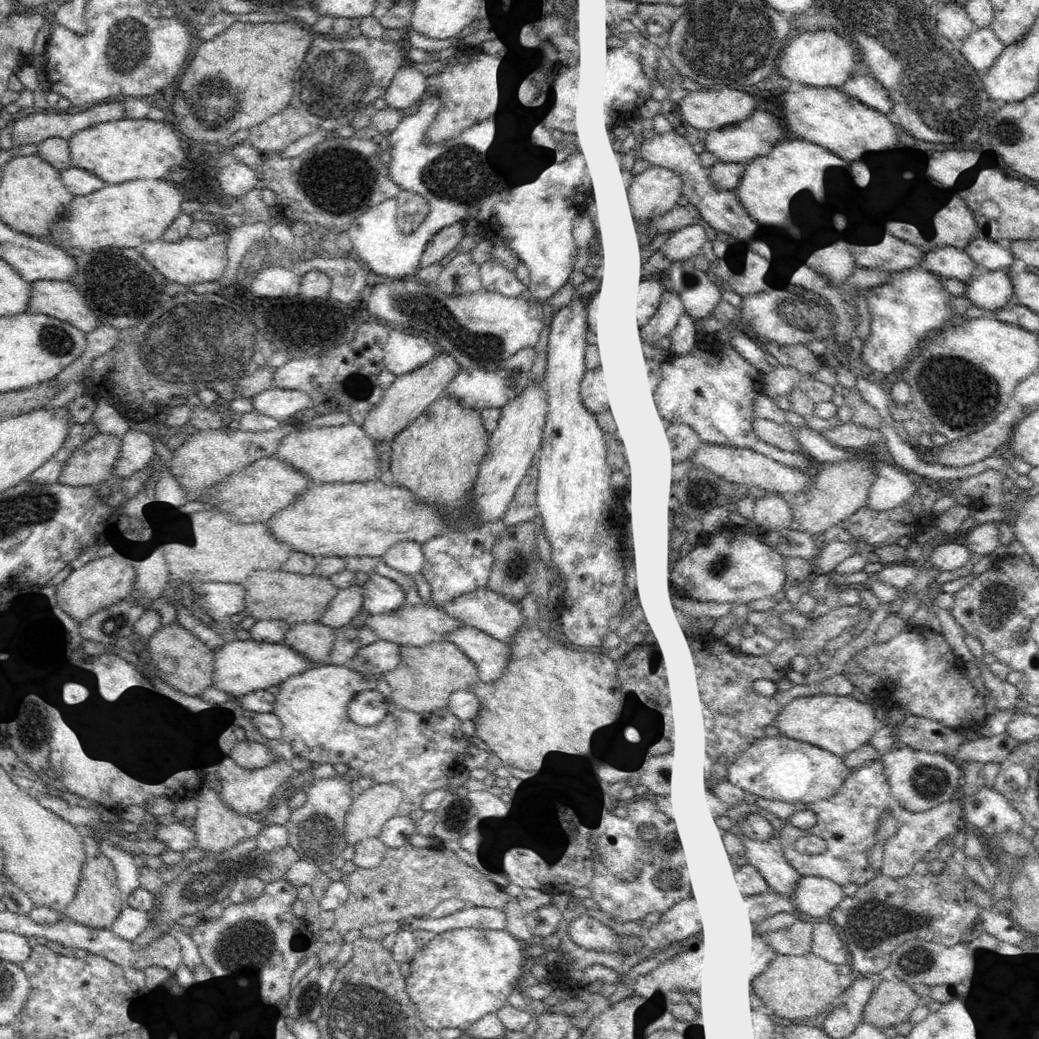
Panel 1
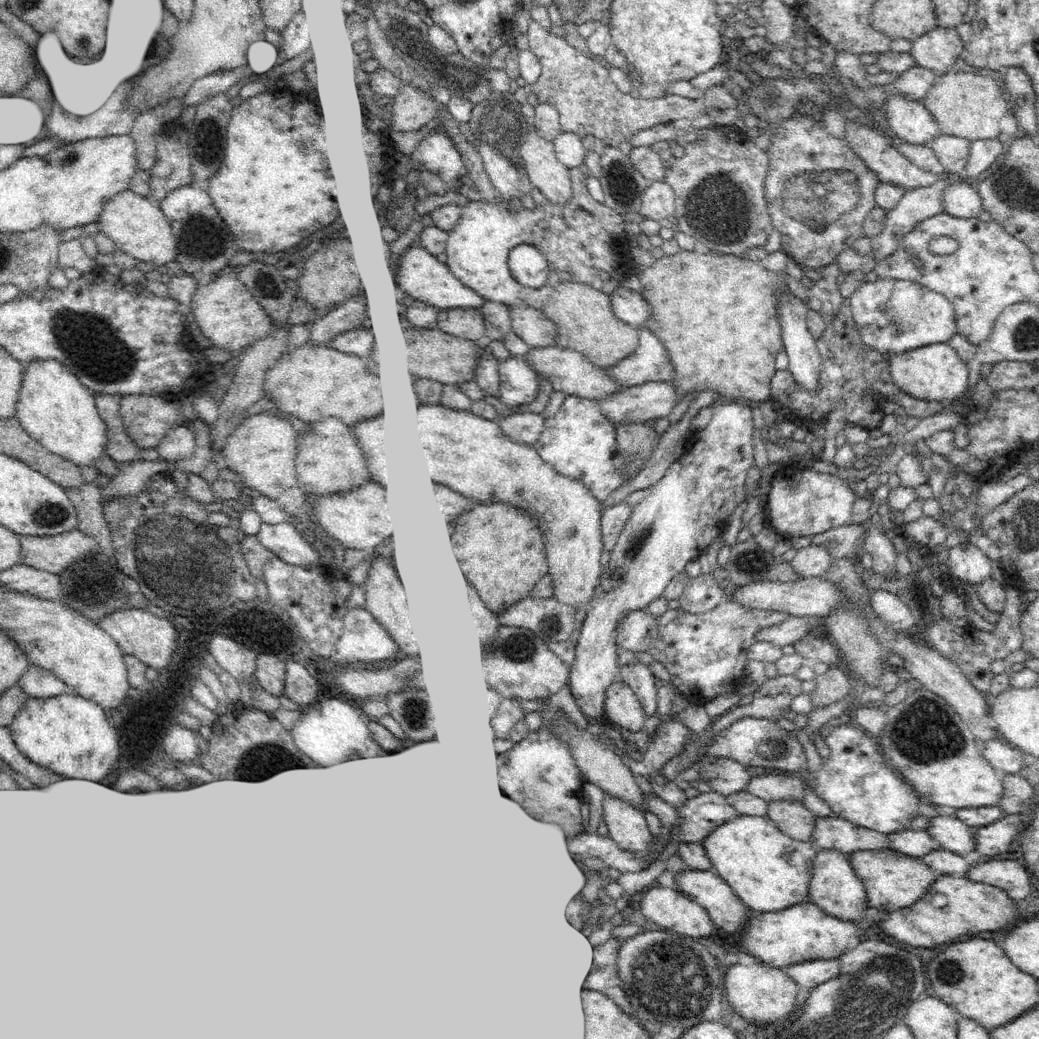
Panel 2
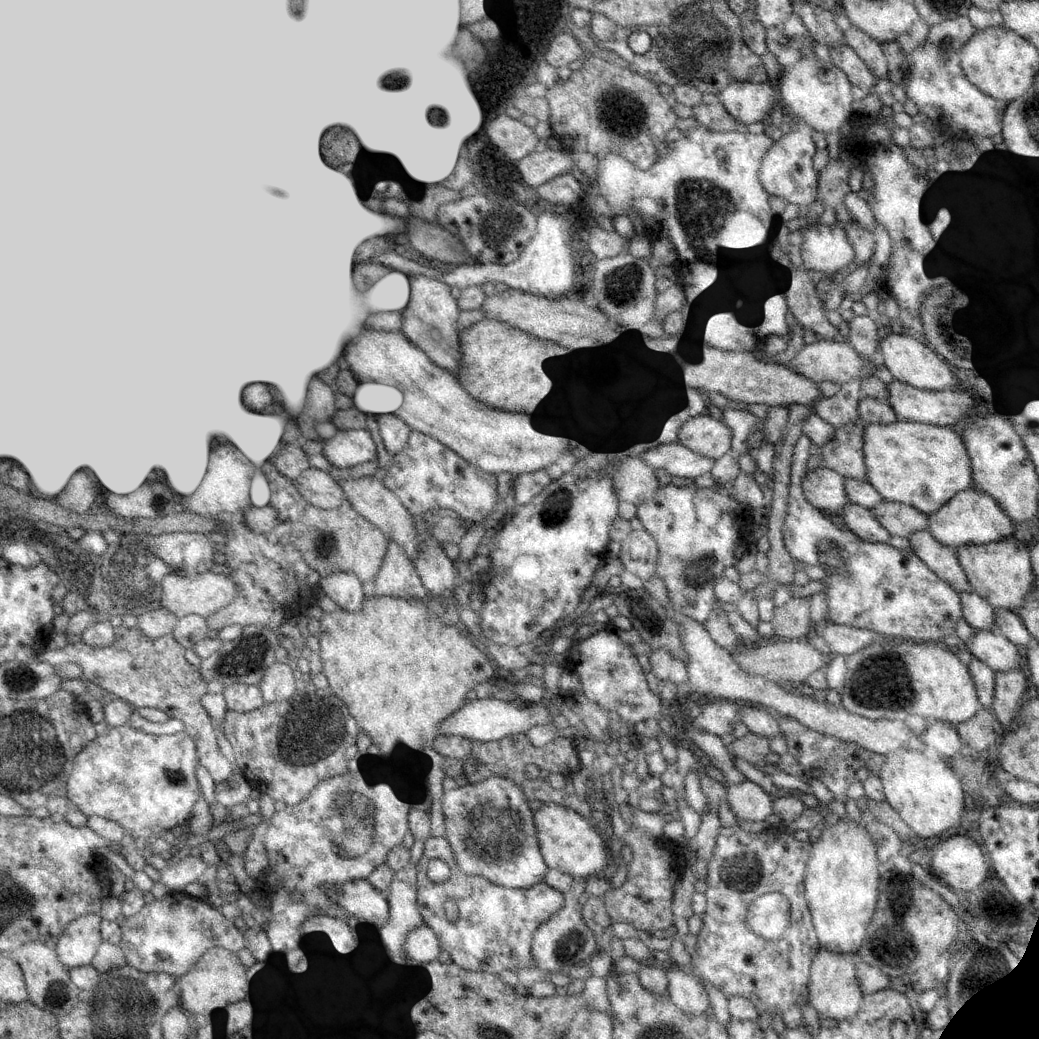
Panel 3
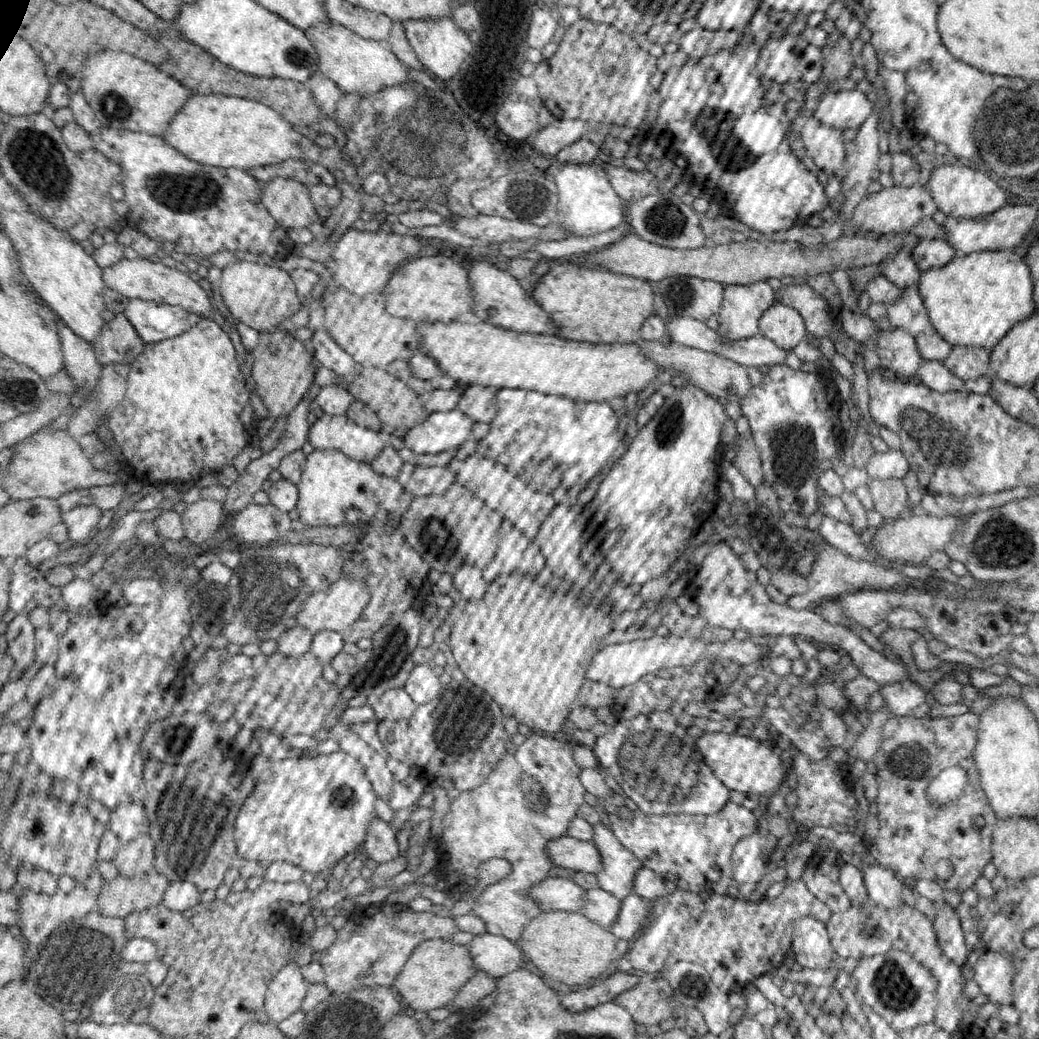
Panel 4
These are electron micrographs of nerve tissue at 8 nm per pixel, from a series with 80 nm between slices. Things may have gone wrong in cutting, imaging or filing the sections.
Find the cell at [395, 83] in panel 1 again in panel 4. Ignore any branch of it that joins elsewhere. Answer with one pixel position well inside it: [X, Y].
[734, 9]

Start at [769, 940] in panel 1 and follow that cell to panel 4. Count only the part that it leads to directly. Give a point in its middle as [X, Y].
[602, 905]

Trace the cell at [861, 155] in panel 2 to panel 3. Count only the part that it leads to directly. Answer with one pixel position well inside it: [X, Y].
[357, 896]

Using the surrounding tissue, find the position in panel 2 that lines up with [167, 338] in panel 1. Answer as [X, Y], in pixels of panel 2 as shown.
[152, 553]

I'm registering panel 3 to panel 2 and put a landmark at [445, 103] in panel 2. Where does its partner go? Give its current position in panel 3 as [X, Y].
[81, 532]

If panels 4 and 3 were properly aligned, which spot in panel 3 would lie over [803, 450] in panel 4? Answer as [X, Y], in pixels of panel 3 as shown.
[702, 560]

